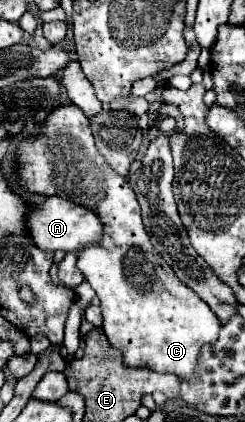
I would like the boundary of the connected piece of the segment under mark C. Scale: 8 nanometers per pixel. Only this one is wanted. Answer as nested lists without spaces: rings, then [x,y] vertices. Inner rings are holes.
[[[66,102],[60,104],[54,114],[44,120],[42,134],[36,138],[24,140],[18,146],[18,176],[22,180],[22,188],[28,192],[38,192],[46,196],[62,196],[66,200],[78,202],[90,210],[94,210],[104,224],[104,240],[98,246],[88,246],[86,250],[78,252],[78,270],[84,274],[86,282],[94,288],[96,296],[100,298],[100,308],[104,314],[104,334],[112,348],[120,350],[124,356],[124,366],[130,368],[146,368],[154,372],[172,372],[180,380],[188,380],[192,370],[196,370],[198,356],[204,344],[216,342],[222,324],[212,314],[210,306],[202,302],[188,286],[178,282],[176,274],[162,262],[162,256],[152,246],[142,218],[140,206],[136,200],[134,190],[130,188],[128,180],[116,174],[104,156],[98,152],[94,144],[94,136],[90,132],[90,122],[84,112]]]

